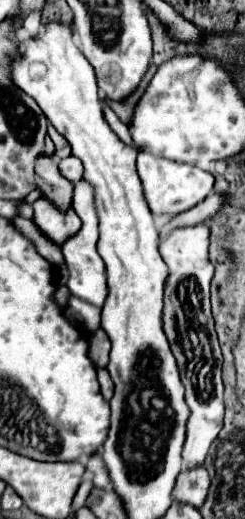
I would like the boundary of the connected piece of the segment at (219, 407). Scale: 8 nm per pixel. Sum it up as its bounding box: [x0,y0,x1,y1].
[159,222,223,468]

